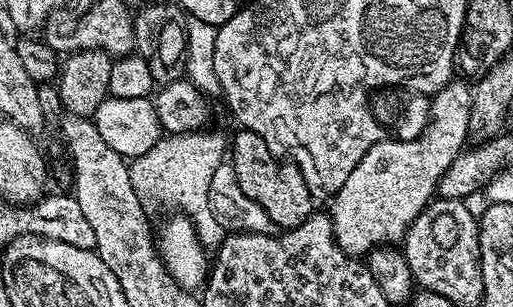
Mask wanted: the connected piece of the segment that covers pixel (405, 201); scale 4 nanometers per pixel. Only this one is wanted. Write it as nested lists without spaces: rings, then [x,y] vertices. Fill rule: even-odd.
[[[438,90],[430,99],[430,117],[419,138],[384,137],[361,156],[349,180],[334,191],[329,217],[346,254],[367,256],[375,247],[402,243],[415,218],[436,197],[441,176],[465,149],[459,140],[447,136],[443,118],[443,93]]]

